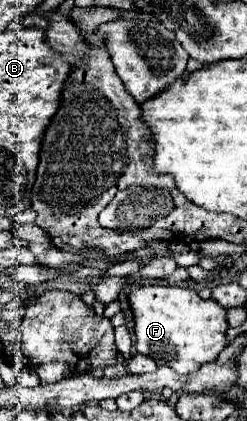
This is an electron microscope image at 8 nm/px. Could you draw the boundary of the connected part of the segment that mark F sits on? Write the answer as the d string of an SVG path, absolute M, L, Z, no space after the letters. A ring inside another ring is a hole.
M133 285L127 293L127 301L133 311L135 349L137 353L151 357L157 365L169 365L179 375L193 373L203 363L217 359L217 355L225 347L225 331L229 327L225 319L225 309L213 303L213 299L201 299L195 289L177 285Z

